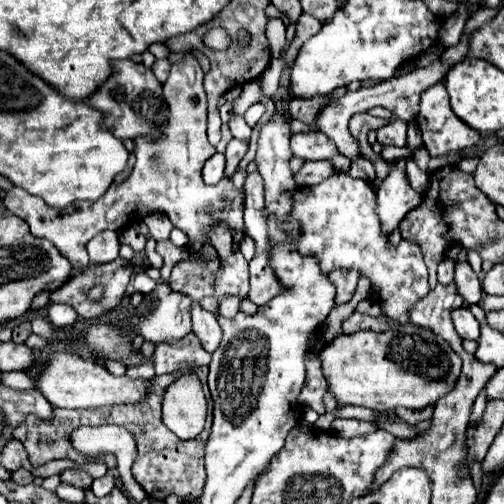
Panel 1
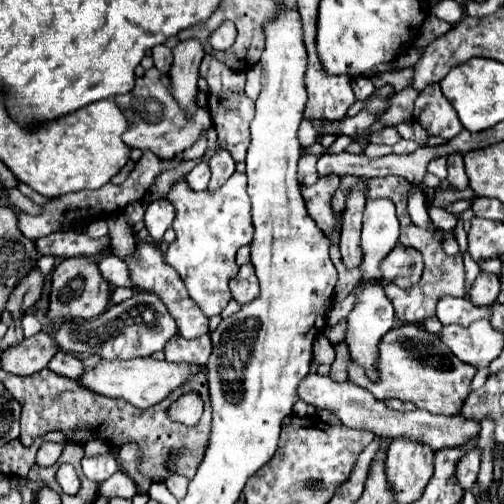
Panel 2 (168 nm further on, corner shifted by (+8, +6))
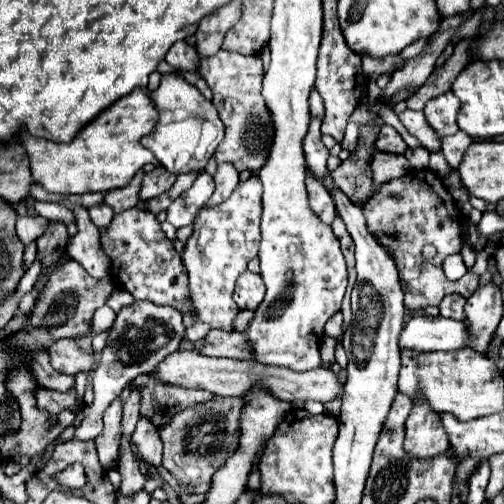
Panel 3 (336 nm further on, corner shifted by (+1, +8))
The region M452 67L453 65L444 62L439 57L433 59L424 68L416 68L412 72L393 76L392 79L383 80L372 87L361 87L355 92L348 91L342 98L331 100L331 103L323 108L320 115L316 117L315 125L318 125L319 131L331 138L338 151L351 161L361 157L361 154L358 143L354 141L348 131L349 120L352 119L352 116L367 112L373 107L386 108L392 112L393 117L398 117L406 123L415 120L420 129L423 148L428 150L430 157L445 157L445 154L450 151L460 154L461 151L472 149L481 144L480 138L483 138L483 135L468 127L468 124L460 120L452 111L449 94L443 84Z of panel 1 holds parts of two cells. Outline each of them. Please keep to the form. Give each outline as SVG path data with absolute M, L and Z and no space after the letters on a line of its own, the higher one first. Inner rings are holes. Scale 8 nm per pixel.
M440 57L433 59L433 61L424 68L416 68L412 72L400 74L400 76L393 76L390 80L383 80L372 87L361 87L354 91L348 91L339 100L331 100L327 107L323 108L320 115L316 117L315 125L318 125L319 131L324 132L325 136L331 138L333 143L336 144L338 151L349 158L361 157L358 143L352 138L350 131L348 131L349 120L352 116L359 113L367 112L373 107L386 108L392 112L393 117L398 117L406 123L415 120L417 112L419 112L419 102L421 95L426 89L445 81L448 71L451 70L453 65L444 62Z
M443 82L434 84L421 95L419 112L417 112L415 121L420 129L423 148L428 150L430 157L445 157L445 154L450 151L460 154L461 151L472 149L472 147L482 142L480 138L483 138L483 135L478 133L477 130L468 127L468 124L460 120L456 113L452 111L449 104L449 94Z

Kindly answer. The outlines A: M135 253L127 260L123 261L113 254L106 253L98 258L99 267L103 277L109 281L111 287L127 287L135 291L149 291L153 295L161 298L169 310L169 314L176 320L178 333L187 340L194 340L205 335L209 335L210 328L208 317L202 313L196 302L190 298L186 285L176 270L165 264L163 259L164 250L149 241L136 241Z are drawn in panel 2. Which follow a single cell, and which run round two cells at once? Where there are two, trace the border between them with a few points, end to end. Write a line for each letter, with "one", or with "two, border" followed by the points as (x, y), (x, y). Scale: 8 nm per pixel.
A: two, border (125, 261), (130, 275), (135, 288)

